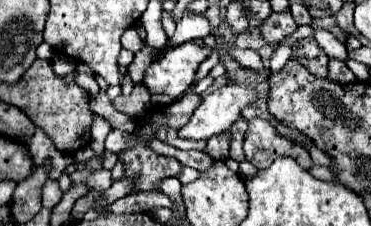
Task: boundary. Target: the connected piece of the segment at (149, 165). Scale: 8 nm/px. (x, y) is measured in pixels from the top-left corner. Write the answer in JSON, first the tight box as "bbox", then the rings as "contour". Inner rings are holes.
{"bbox":[119,143,181,193],"contour":[[[137,143],[131,149],[123,151],[119,159],[125,163],[127,171],[125,177],[135,177],[137,183],[133,187],[133,193],[137,191],[151,191],[157,187],[157,183],[165,177],[175,177],[181,169],[181,163],[173,157],[163,157],[151,151],[147,145]]]}

